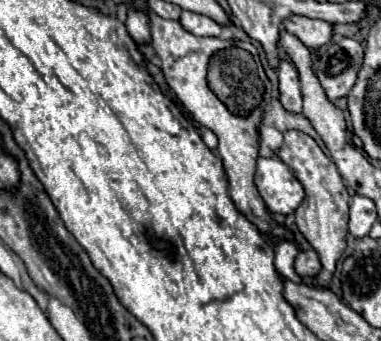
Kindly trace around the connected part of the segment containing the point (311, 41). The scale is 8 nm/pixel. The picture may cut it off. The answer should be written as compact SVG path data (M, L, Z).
M290 16L282 22L282 28L292 32L308 48L320 48L332 40L332 24L326 20L314 20L306 16Z

